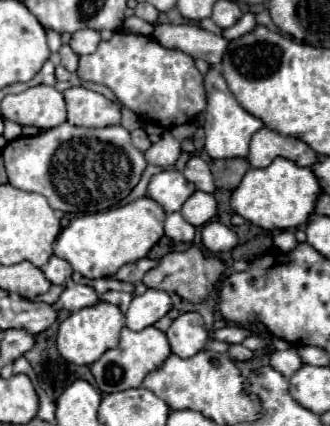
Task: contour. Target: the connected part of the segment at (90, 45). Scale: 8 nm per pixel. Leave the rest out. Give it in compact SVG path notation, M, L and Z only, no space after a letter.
M80 29L78 33L72 35L72 41L70 41L70 47L74 49L74 53L78 55L88 55L88 53L94 53L98 43L100 43L100 33L96 29Z

